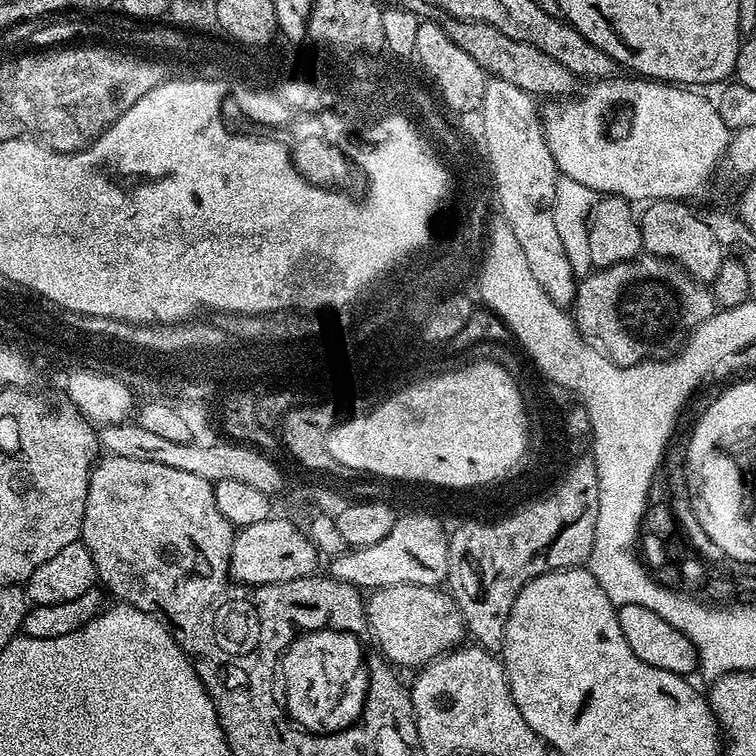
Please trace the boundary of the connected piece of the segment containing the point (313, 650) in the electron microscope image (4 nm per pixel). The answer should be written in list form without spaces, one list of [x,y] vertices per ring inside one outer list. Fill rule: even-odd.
[[[320,628],[316,632],[300,632],[288,645],[282,657],[282,704],[293,724],[306,732],[323,734],[341,732],[356,723],[368,697],[368,666],[366,652],[360,649],[359,635],[334,628]]]

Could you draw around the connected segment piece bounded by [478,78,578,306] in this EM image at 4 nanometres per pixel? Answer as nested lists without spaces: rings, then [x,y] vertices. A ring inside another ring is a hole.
[[[489,79],[484,100],[480,103],[478,117],[484,123],[482,137],[484,137],[491,149],[490,166],[492,167],[492,183],[494,185],[494,200],[500,204],[500,212],[504,215],[503,223],[507,225],[518,238],[518,246],[522,246],[522,254],[526,254],[526,266],[538,278],[542,290],[548,292],[549,298],[561,306],[568,306],[576,299],[576,286],[578,277],[572,271],[570,262],[565,258],[562,250],[562,240],[558,238],[558,230],[554,227],[554,214],[552,203],[556,197],[556,182],[558,173],[556,163],[550,154],[550,146],[544,137],[541,117],[538,108],[535,108],[533,97],[523,92],[518,86],[514,86],[505,80]]]

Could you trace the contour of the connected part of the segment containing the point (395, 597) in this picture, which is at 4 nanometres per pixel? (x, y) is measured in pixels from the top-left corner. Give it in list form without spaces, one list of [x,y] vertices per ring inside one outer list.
[[[390,584],[375,589],[367,597],[366,611],[367,631],[372,632],[376,639],[376,644],[380,647],[377,648],[379,655],[396,666],[419,669],[425,664],[431,664],[445,652],[461,647],[466,640],[464,619],[455,600],[439,587]]]

